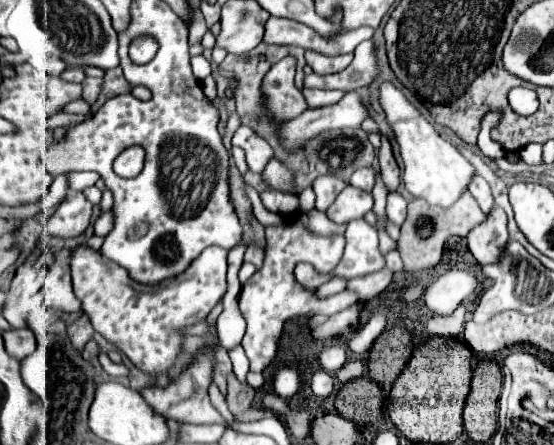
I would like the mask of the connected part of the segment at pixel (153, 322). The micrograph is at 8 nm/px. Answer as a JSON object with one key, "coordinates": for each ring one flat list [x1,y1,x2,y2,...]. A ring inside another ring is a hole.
{"coordinates":[[83,245,71,253,71,277,75,295,93,329,123,351,137,369,155,377,159,387,167,387,173,381,167,373,183,345,181,329,205,321,227,291,227,251,218,246,207,247,181,277,145,287,135,283,123,267]]}

